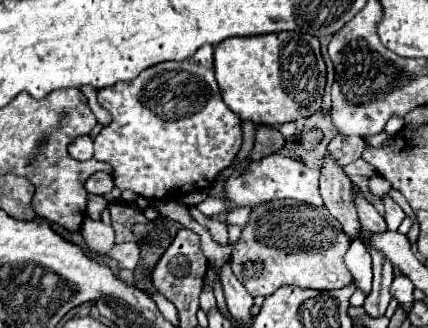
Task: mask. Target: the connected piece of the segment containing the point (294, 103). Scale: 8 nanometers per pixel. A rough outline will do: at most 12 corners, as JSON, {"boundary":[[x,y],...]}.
{"boundary":[[225,39],[215,79],[241,119],[309,117],[325,89],[319,39]]}

